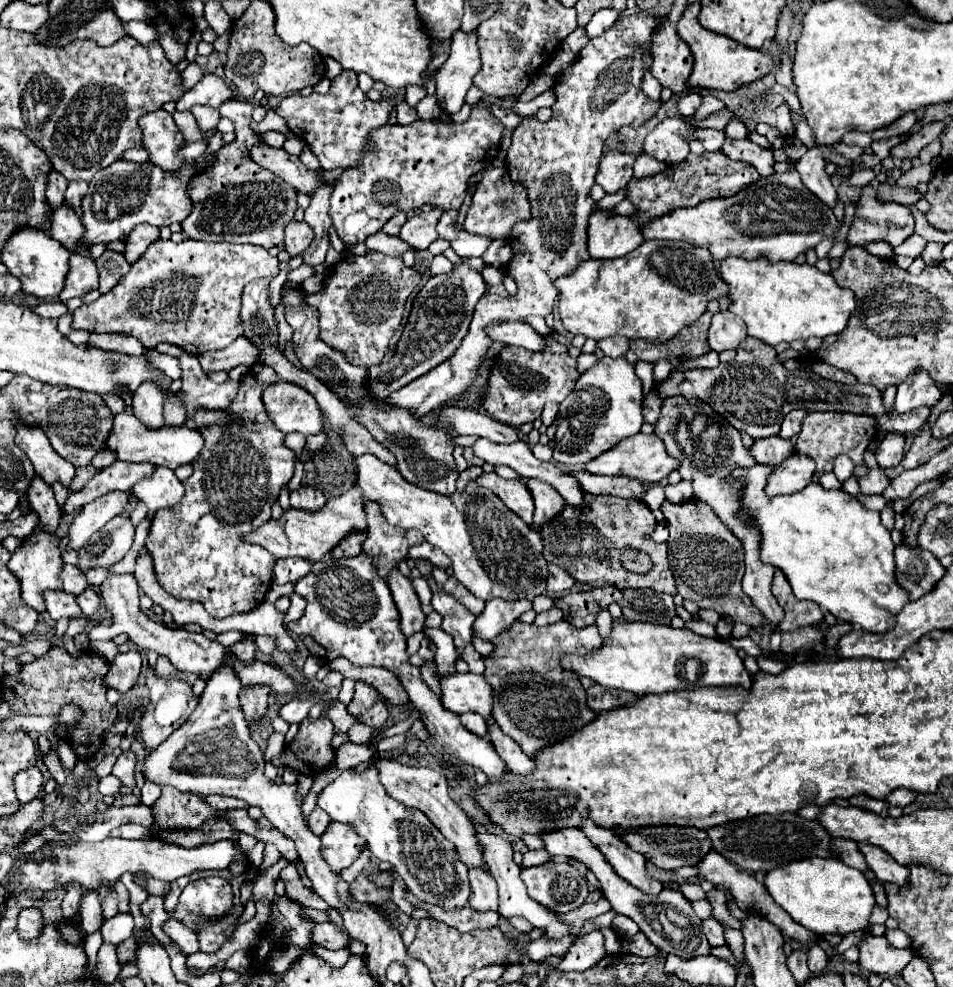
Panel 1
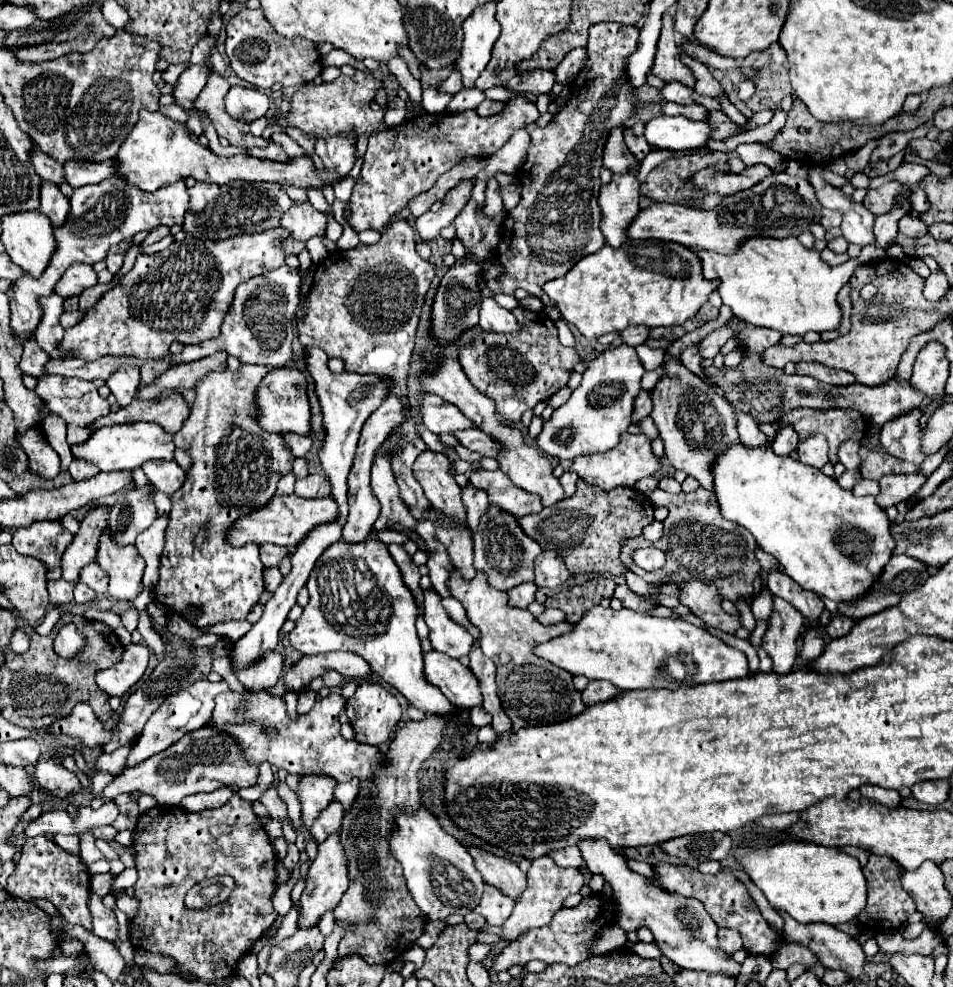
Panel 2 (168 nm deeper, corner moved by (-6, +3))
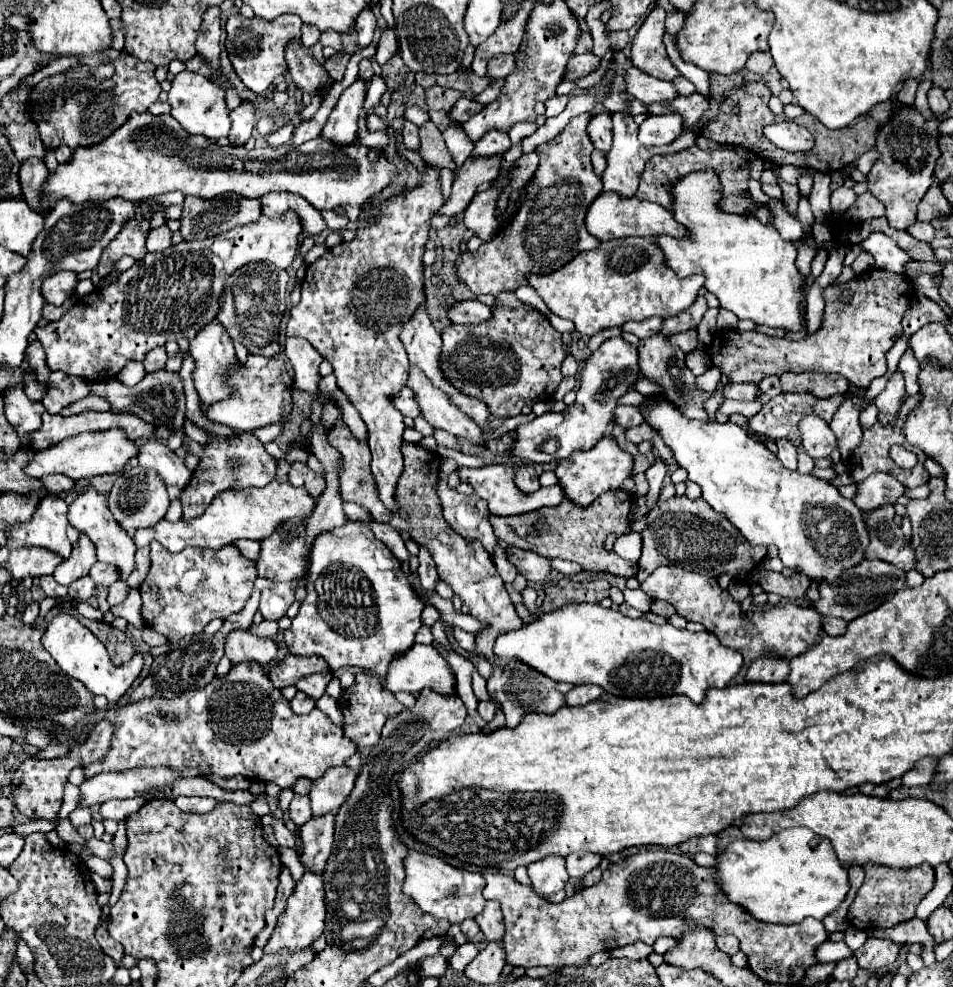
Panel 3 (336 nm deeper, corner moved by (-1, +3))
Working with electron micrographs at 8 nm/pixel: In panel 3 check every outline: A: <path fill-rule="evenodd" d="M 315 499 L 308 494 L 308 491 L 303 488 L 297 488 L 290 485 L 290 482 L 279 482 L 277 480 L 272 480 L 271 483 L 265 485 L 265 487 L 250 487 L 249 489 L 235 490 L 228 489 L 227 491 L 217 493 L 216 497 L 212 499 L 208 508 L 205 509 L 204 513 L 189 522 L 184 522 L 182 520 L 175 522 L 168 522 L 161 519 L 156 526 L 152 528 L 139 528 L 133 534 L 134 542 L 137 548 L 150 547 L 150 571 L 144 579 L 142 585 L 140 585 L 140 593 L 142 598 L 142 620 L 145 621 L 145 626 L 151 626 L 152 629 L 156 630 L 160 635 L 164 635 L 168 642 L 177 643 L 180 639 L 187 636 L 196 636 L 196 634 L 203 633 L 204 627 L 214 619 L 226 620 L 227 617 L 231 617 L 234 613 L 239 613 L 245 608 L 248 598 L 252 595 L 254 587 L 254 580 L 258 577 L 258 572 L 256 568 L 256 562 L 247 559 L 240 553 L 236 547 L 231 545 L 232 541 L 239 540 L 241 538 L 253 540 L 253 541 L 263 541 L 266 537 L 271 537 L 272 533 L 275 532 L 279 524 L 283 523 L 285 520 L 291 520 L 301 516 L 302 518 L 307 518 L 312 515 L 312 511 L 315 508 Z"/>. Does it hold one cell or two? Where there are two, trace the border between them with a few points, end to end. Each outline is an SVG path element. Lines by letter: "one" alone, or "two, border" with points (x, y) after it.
A: two, border (230, 544), (214, 549), (189, 545), (172, 552), (155, 539), (149, 546)

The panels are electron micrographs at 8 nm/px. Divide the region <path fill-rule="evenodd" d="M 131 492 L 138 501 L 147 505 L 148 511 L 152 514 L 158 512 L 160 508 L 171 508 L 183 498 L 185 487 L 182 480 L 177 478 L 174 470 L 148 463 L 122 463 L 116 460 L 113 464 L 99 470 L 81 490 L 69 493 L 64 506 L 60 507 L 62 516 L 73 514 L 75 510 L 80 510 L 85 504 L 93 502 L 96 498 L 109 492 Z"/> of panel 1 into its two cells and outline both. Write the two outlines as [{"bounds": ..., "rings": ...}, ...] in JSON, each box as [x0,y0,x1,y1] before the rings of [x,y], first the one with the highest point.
[{"bounds":[60,460,154,516],"rings":[[[116,460],[113,464],[99,470],[81,490],[69,493],[64,506],[60,507],[62,516],[73,514],[85,504],[109,492],[131,492],[135,483],[151,476],[154,465],[148,463],[122,463]]]},{"bounds":[131,465,185,514],"rings":[[[154,465],[151,476],[135,483],[131,493],[138,501],[144,502],[148,511],[154,514],[160,508],[171,508],[172,505],[180,502],[185,493],[185,487],[174,470]]]}]

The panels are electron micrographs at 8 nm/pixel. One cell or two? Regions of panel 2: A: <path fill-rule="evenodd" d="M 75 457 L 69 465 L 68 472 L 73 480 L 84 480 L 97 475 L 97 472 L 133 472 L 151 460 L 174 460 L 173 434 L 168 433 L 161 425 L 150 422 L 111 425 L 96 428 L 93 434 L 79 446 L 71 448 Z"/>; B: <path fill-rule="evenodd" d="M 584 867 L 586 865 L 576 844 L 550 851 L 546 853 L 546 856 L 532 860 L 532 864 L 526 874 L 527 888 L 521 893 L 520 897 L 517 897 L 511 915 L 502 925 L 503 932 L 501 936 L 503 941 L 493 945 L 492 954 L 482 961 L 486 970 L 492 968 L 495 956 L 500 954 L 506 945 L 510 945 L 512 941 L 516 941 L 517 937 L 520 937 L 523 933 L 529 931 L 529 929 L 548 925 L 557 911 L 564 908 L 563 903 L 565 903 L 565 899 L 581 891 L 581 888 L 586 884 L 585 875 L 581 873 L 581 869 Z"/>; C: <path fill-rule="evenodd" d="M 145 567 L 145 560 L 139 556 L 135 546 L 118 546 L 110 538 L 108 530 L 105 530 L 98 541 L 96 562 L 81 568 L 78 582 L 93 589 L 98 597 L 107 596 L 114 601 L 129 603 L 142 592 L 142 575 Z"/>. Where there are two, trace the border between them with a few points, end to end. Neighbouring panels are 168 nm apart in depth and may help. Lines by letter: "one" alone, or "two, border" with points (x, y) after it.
A: two, border (75, 458), (85, 459), (94, 463), (100, 471)
B: two, border (546, 856), (549, 856), (561, 866), (572, 866), (580, 869)
C: two, border (95, 562), (108, 577), (107, 595)

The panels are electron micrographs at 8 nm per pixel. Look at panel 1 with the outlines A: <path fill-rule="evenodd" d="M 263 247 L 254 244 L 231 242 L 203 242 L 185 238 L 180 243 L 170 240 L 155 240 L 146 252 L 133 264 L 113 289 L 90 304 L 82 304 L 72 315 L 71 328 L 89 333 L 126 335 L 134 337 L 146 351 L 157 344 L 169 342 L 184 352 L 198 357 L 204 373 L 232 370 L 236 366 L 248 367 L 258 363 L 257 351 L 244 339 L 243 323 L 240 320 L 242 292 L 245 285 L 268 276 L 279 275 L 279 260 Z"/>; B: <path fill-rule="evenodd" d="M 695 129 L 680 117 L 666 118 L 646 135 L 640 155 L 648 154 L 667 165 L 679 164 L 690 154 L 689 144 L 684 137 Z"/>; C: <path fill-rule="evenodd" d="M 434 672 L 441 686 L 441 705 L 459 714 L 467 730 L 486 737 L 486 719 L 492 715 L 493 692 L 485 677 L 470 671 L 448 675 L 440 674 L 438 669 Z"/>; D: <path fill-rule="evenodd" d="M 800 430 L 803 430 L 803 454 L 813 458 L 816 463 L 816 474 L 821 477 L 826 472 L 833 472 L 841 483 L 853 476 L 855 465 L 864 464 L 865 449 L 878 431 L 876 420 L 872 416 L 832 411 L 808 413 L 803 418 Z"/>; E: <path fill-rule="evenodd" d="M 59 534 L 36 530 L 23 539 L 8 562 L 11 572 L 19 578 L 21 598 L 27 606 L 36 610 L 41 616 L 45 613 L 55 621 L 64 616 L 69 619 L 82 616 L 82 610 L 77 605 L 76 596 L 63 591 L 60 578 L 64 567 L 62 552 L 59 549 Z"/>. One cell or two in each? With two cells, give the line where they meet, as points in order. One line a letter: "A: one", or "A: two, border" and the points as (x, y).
A: two, border (241, 336), (221, 349), (203, 351), (197, 356)
B: one
C: two, border (460, 715), (463, 712), (476, 712), (486, 718)
D: two, border (855, 464), (845, 454), (840, 453), (833, 461), (832, 471)
E: two, border (61, 589), (50, 588), (42, 594), (46, 612)

